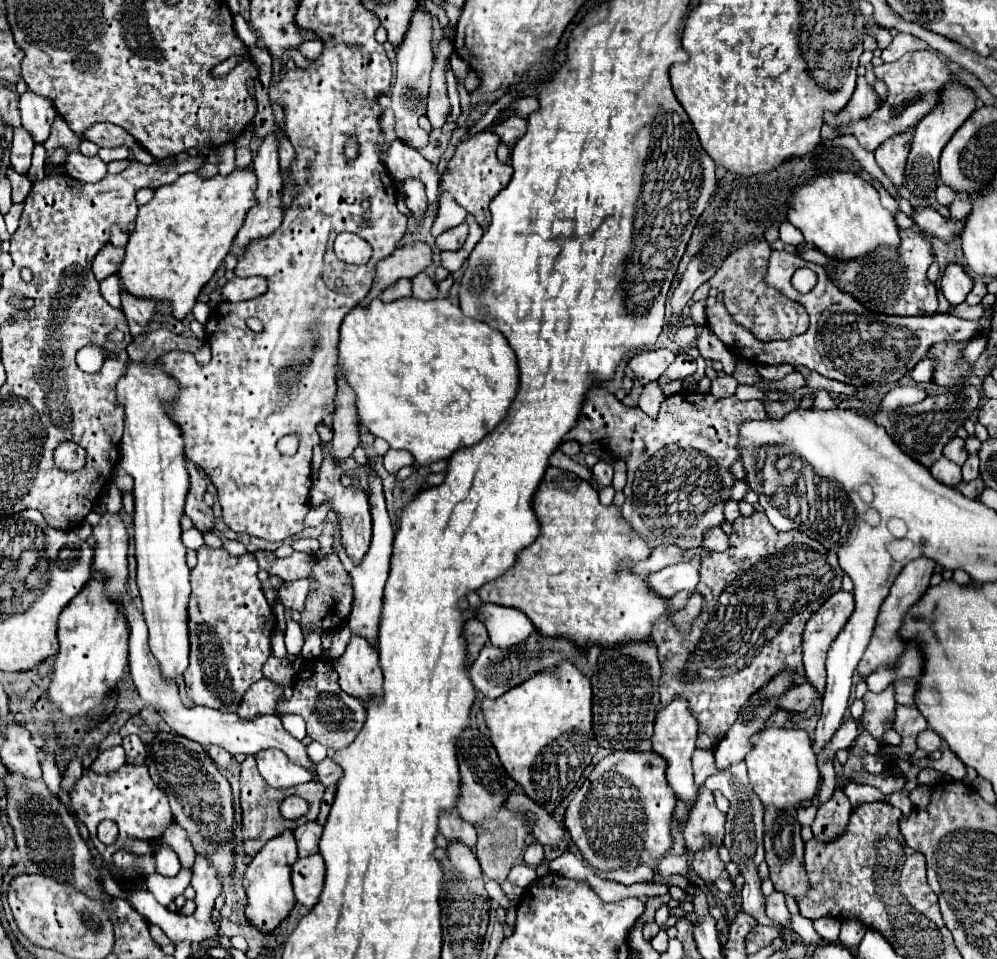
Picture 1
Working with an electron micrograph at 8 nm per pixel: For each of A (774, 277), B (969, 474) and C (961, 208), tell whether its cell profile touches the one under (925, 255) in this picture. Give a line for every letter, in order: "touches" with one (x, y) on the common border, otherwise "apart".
A: touches (868, 307)
B: apart
C: apart

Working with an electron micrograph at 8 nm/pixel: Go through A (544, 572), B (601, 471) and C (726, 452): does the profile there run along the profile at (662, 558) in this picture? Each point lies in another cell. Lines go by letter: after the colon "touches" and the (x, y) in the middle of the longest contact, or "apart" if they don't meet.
A: touches (638, 563)
B: apart
C: touches (669, 544)

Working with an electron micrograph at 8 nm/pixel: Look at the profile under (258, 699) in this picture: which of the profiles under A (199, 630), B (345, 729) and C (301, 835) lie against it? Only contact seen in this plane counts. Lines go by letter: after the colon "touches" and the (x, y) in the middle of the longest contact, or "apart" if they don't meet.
A: touches (246, 690)
B: touches (276, 704)
C: apart

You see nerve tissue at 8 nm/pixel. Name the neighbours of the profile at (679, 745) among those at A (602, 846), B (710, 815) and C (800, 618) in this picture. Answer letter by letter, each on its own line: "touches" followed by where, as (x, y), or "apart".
A: touches (665, 773)
B: touches (698, 797)
C: touches (689, 711)

